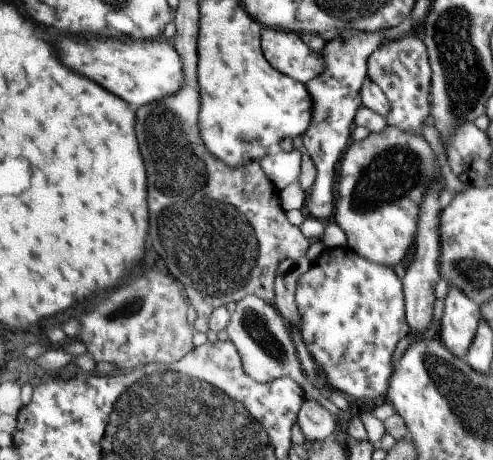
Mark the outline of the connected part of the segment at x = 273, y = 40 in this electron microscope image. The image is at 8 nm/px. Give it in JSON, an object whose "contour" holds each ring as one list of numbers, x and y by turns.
{"contour":[[265,27,262,46,273,68,305,85,325,72,325,56,311,50,295,32]]}

